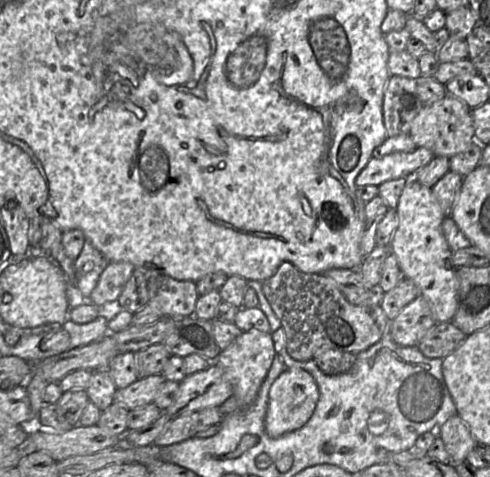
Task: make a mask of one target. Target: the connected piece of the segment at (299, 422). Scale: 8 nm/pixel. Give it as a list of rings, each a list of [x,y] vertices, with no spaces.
[[[287,368],[272,383],[265,415],[265,430],[269,437],[278,438],[303,427],[311,418],[319,399],[315,379],[299,368]]]

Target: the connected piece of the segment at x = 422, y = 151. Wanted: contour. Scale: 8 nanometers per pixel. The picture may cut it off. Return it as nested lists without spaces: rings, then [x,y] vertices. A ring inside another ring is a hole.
[[[417,147],[413,152],[394,152],[380,158],[372,157],[356,177],[356,185],[379,186],[389,180],[414,176],[433,157],[434,154],[424,147]]]

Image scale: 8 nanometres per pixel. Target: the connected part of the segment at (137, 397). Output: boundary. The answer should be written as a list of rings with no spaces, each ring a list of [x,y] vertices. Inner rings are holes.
[[[161,374],[138,379],[125,388],[117,389],[114,402],[125,406],[128,410],[154,403],[164,381],[165,379]]]

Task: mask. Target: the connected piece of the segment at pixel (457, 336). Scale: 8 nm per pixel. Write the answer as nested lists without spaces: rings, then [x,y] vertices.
[[[452,322],[437,323],[421,339],[418,349],[427,358],[444,359],[456,350],[466,337]]]

